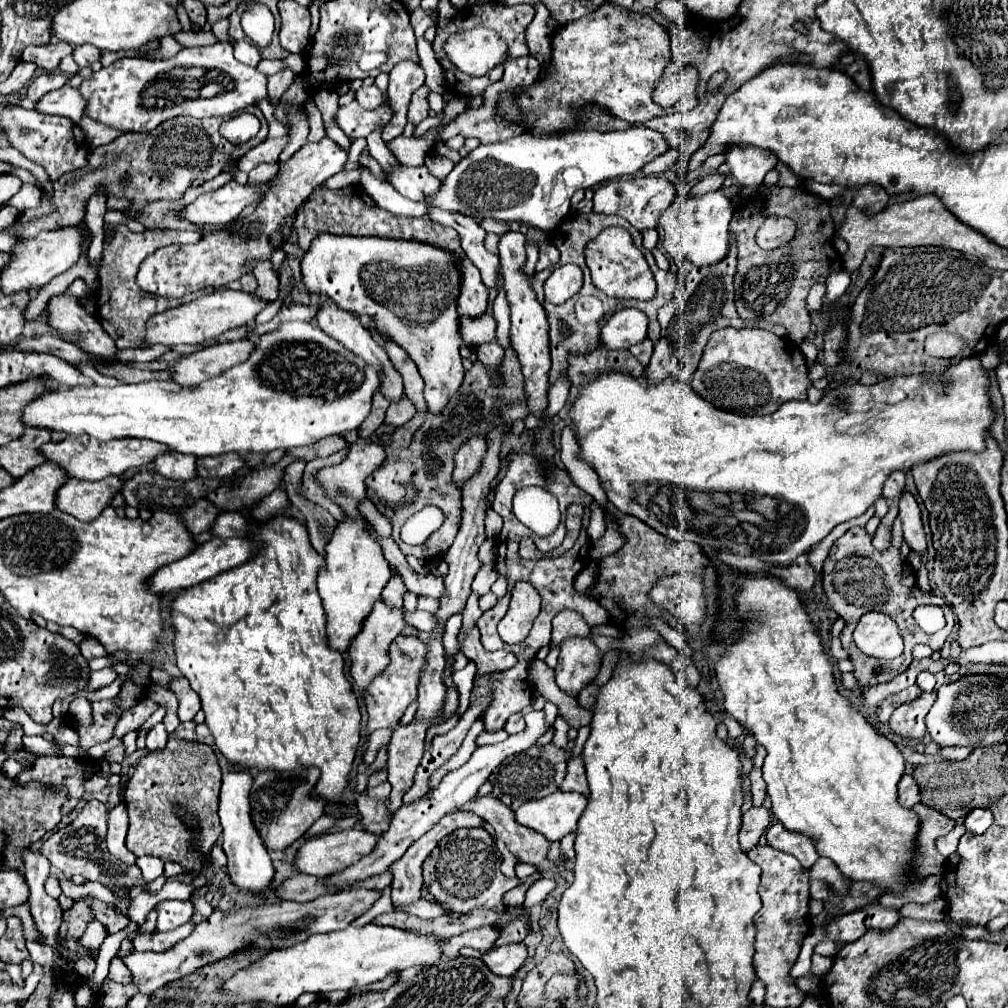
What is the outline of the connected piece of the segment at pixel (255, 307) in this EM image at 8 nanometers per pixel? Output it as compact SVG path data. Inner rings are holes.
M217 290L217 292L207 294L203 298L181 304L177 308L165 310L161 314L153 314L145 324L143 346L155 346L155 344L165 344L165 346L203 344L203 342L219 338L223 332L227 332L231 328L239 328L239 326L245 326L245 324L253 322L253 318L265 306L267 306L265 300L253 298L247 292L241 292L241 290Z

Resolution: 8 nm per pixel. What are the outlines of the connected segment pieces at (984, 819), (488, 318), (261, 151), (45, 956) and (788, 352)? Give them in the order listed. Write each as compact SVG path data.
M975 808L965 818L965 828L975 834L983 834L991 824L993 824L993 814L989 808Z
M491 314L479 318L461 318L461 336L469 346L481 346L483 342L495 342L497 322Z
M283 136L283 138L267 138L263 140L261 144L257 144L253 150L249 150L241 162L239 162L239 170L243 172L251 172L255 166L259 164L277 164L279 162L279 152L283 150L285 142L289 138Z
M26 942L26 948L29 950L31 961L38 964L51 963L54 958L52 948L41 944L41 942Z
M759 328L715 330L693 376L693 390L715 408L743 414L773 414L783 402L807 400L811 386L803 352L797 344Z

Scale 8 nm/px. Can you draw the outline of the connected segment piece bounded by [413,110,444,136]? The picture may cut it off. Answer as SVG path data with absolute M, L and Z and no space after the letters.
M443 110L436 114L435 116L431 117L428 116L425 118L419 125L417 125L415 132L413 133L413 136L420 136L423 135L429 128L433 126L437 126L439 122L443 119Z

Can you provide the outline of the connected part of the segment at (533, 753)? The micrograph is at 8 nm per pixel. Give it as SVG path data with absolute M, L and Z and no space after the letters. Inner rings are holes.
M547 744L543 748L531 746L531 750L525 750L523 754L513 754L505 762L501 762L499 768L493 770L489 778L493 784L493 796L505 802L505 806L509 806L511 810L515 810L527 800L537 800L557 792L565 776L565 766L567 766L565 750L559 750L553 744Z

